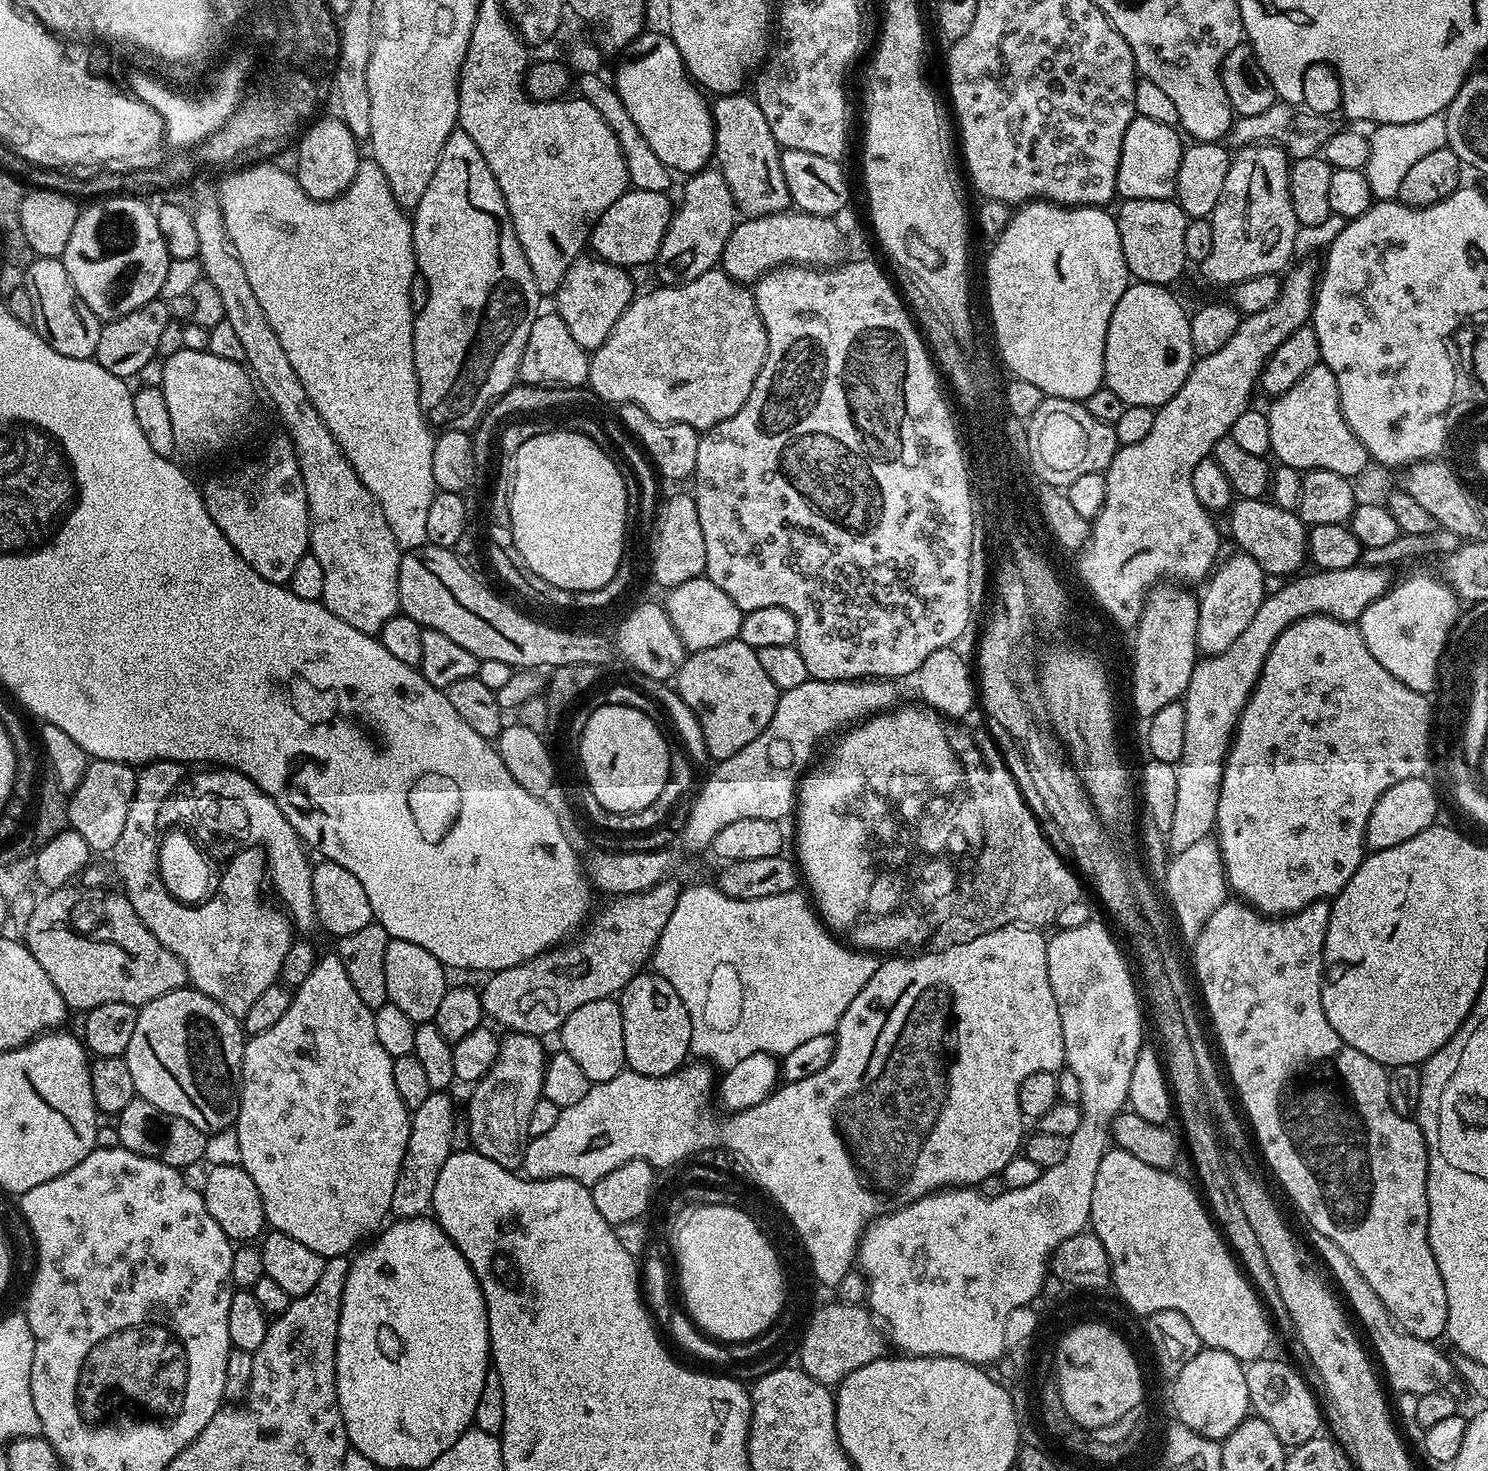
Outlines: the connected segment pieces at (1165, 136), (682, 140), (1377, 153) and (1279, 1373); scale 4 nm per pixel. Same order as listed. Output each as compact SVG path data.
M1137 116L1130 122L1126 138L1122 140L1122 158L1118 164L1116 183L1117 193L1124 200L1138 198L1170 200L1175 197L1176 179L1186 147L1185 141L1180 141L1179 135L1181 136L1181 133L1173 125L1154 122L1145 116Z
M645 30L628 45L626 55L628 57L616 68L614 87L622 98L622 106L626 106L630 118L634 118L634 126L642 130L646 142L650 142L654 154L662 158L666 167L677 173L684 172L683 174L703 172L709 167L716 150L716 125L712 122L709 101L707 99L704 101L705 93L688 75L678 46L674 46L672 37L669 35Z
M1442 114L1420 118L1417 122L1390 123L1377 125L1371 133L1370 158L1364 169L1365 176L1370 182L1373 195L1377 199L1393 199L1401 188L1401 180L1406 176L1411 166L1418 162L1423 155L1433 150L1447 147L1448 135Z
M1268 1359L1253 1360L1245 1367L1248 1402L1251 1411L1264 1420L1274 1434L1278 1434L1280 1441L1294 1449L1302 1442L1313 1440L1321 1431L1322 1408L1316 1405L1316 1396L1308 1389L1307 1382L1290 1365Z

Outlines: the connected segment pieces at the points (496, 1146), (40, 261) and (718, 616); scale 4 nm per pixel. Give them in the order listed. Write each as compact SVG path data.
M508 1032L505 1037L500 1040L494 1066L476 1081L468 1100L468 1136L475 1151L516 1170L521 1167L521 1157L530 1139L530 1113L544 1094L546 1051L540 1045L543 1044L541 1037L521 1032Z
M54 256L33 259L30 270L26 270L23 288L34 301L34 322L31 327L51 348L66 358L91 360L95 357L102 320L74 290L74 282L70 282L70 274L66 274L63 259Z
M705 575L690 578L690 582L682 582L682 586L667 589L666 598L662 603L673 630L684 643L688 652L706 650L710 646L718 646L727 640L737 639L740 635L740 621L742 613L734 602L714 582L710 582Z

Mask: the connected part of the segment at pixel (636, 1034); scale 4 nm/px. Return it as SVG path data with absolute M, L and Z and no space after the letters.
M642 970L618 993L622 1010L622 1039L626 1041L625 1065L647 1076L665 1076L683 1068L690 1056L692 1023L674 986L655 971Z

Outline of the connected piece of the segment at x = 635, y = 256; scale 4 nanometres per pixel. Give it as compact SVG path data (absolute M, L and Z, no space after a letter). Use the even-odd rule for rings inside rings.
M632 188L598 218L592 228L590 248L600 259L618 264L625 270L633 270L639 264L651 265L660 253L666 230L672 221L674 204L668 201L668 192L655 192L654 190L638 190Z

